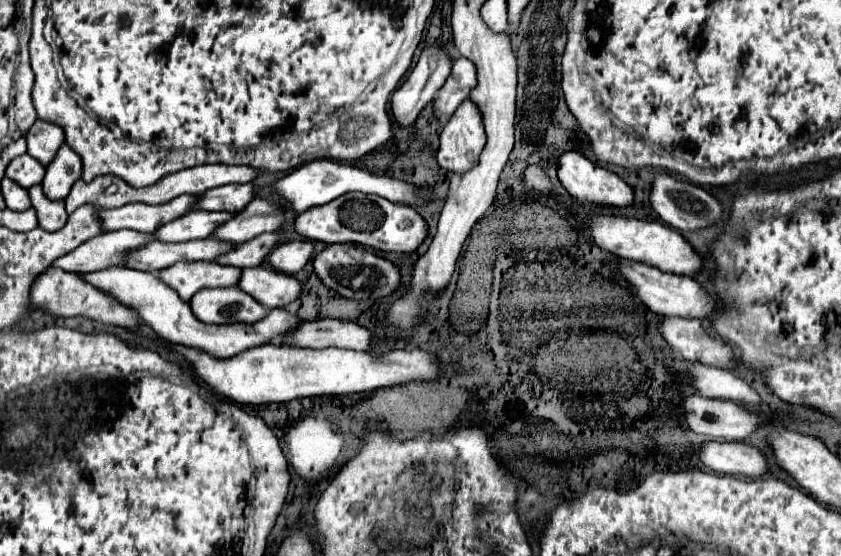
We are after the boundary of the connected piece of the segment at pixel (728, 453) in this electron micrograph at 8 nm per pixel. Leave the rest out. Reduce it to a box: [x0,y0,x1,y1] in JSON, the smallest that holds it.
[698,443,768,477]

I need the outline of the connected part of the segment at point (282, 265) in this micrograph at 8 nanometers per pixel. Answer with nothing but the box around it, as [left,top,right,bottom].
[270,241,314,273]

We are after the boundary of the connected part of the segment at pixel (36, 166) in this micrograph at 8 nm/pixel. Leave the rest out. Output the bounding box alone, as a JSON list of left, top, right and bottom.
[6,153,44,189]

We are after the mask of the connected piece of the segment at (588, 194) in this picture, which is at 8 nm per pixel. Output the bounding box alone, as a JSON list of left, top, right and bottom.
[558,151,634,207]

